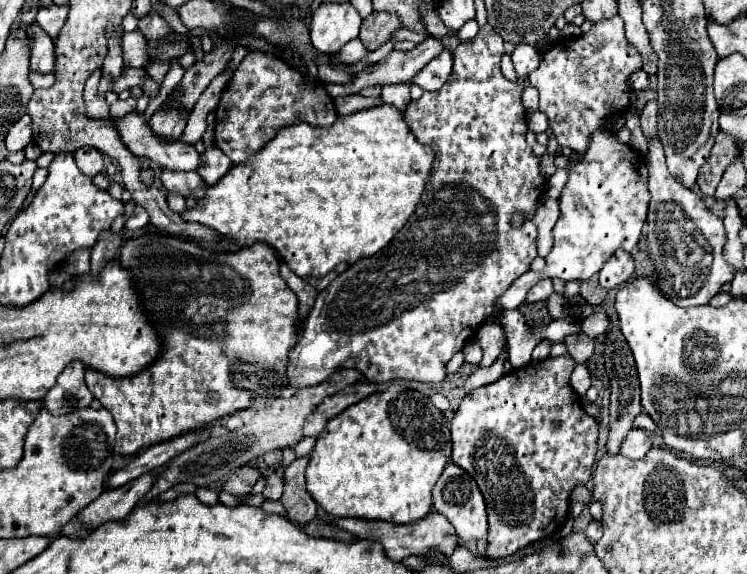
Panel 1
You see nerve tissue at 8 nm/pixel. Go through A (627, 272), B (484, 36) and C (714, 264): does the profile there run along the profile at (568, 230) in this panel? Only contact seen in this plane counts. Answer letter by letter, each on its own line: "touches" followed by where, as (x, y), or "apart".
A: touches (611, 256)
B: touches (509, 288)
C: touches (647, 187)

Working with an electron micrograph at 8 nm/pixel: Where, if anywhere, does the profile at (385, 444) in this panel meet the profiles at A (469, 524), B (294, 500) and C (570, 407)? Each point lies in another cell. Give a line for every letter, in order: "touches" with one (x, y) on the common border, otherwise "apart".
A: touches (436, 482)
B: touches (305, 483)
C: touches (450, 442)

